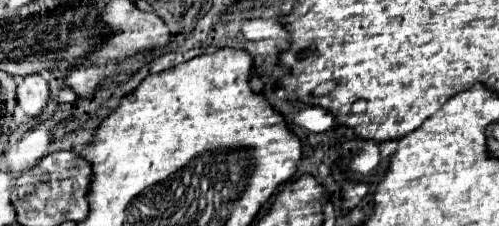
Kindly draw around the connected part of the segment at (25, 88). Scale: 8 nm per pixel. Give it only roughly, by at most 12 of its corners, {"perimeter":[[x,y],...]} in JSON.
{"perimeter":[[31,74],[17,84],[17,102],[39,116],[49,102],[49,82]]}

